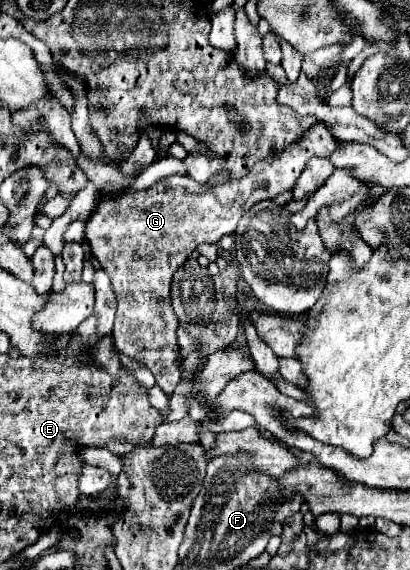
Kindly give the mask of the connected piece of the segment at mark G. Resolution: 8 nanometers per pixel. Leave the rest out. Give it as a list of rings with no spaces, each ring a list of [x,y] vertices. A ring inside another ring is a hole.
[[[317,121],[281,153],[257,161],[241,179],[211,187],[195,183],[187,175],[171,175],[151,189],[99,199],[87,221],[87,243],[95,259],[107,269],[117,297],[117,319],[113,327],[115,345],[123,355],[143,361],[167,395],[175,391],[183,377],[177,365],[179,345],[175,331],[179,321],[169,297],[175,269],[185,263],[197,245],[217,243],[223,235],[233,233],[241,215],[257,201],[293,189],[305,163],[313,155],[329,157],[339,145],[331,129],[323,121]]]

